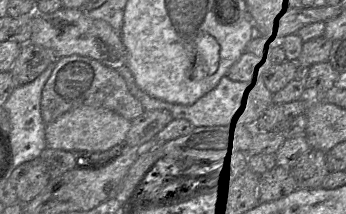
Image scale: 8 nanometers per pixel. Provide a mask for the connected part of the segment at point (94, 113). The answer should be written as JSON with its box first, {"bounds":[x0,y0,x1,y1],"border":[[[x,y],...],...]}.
{"bounds":[45,107,131,153],"border":[[[81,107],[71,110],[45,126],[46,146],[76,153],[102,152],[124,145],[131,121],[105,108]]]}

